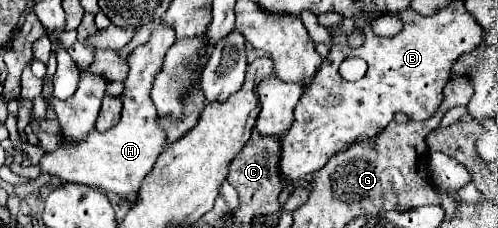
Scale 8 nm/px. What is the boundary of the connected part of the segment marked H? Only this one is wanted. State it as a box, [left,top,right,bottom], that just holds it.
[39,20,175,204]

